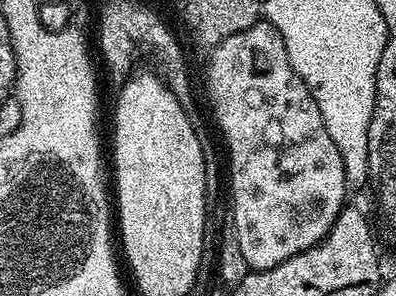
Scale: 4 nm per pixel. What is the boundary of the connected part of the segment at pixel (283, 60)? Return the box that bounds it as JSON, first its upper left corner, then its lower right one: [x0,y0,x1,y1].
[208,21,349,271]

